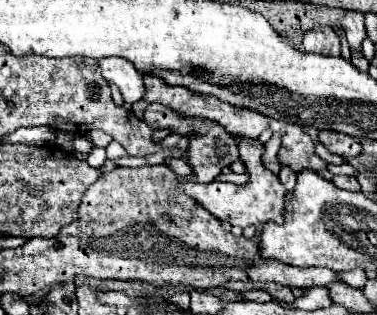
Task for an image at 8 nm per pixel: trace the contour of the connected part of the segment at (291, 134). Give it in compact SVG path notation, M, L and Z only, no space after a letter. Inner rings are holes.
M284 123L278 161L282 167L286 165L294 173L300 173L304 169L310 169L310 171L324 169L324 161L314 153L310 135L306 135L298 125L292 125L292 123Z

